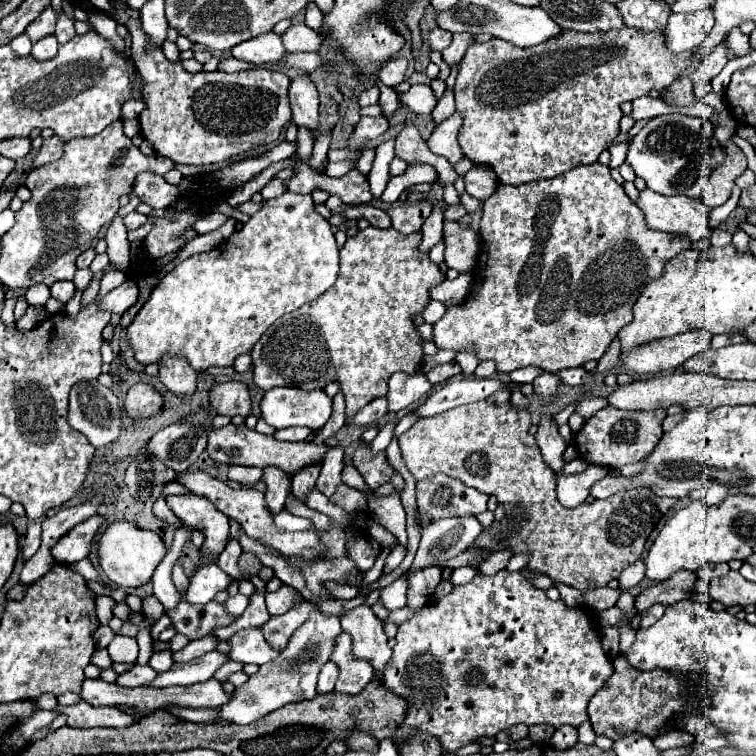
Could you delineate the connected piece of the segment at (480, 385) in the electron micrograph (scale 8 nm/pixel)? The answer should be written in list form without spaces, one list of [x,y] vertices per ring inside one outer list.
[[[496,378],[452,380],[446,386],[442,386],[440,390],[436,390],[434,394],[430,394],[424,404],[420,404],[418,408],[412,410],[412,414],[418,416],[418,418],[436,416],[436,414],[440,414],[444,410],[452,410],[456,406],[486,400],[490,394],[494,394],[500,388],[504,388],[504,384],[500,380],[496,380]]]

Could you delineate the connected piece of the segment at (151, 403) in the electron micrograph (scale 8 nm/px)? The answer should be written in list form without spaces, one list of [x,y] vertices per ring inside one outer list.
[[[138,382],[128,390],[124,408],[132,420],[150,418],[162,410],[162,396],[150,384]]]

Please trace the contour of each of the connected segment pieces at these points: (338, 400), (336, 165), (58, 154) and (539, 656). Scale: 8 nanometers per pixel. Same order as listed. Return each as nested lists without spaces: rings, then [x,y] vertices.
[[[342,390],[334,396],[334,412],[330,416],[330,420],[326,422],[326,426],[318,432],[318,436],[314,438],[314,442],[326,442],[326,438],[330,438],[332,434],[336,434],[342,426],[344,426],[344,394]]]
[[[330,162],[328,168],[326,168],[326,176],[330,178],[340,178],[344,176],[348,170],[352,170],[354,164],[352,162]]]
[[[54,134],[54,136],[50,136],[50,138],[46,138],[46,140],[42,142],[40,152],[38,152],[38,156],[34,158],[32,166],[26,170],[26,174],[28,174],[30,170],[36,170],[36,168],[44,166],[44,164],[56,162],[56,160],[60,160],[62,156],[64,156],[64,142]]]
[[[500,570],[496,576],[480,576],[480,574],[476,574],[470,584],[454,586],[454,590],[444,600],[428,604],[414,618],[410,618],[408,622],[402,622],[400,628],[398,628],[396,646],[392,648],[392,658],[390,658],[390,662],[388,662],[386,670],[384,670],[382,682],[392,692],[396,692],[396,696],[406,698],[408,704],[410,704],[406,720],[398,728],[398,742],[402,742],[410,734],[410,730],[418,728],[418,730],[424,730],[424,732],[430,732],[432,736],[436,736],[444,750],[456,750],[456,748],[462,748],[462,746],[474,742],[480,736],[496,736],[500,730],[510,728],[514,724],[526,724],[526,726],[550,724],[554,728],[560,728],[560,726],[568,724],[568,726],[578,728],[584,720],[588,720],[586,708],[588,708],[590,698],[598,692],[600,686],[604,686],[604,682],[606,682],[606,678],[610,674],[612,674],[612,662],[602,650],[600,634],[596,632],[596,626],[594,626],[594,622],[592,622],[588,612],[584,614],[582,608],[566,608],[566,604],[562,600],[552,602],[546,596],[546,592],[540,592],[540,588],[530,584],[520,572]]]

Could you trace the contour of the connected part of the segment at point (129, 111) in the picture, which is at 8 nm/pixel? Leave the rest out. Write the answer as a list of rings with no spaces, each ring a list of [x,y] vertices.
[[[128,100],[128,104],[124,104],[122,108],[122,118],[136,118],[142,110],[144,110],[142,100]]]

